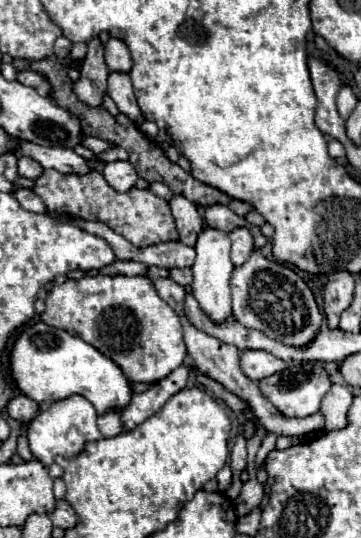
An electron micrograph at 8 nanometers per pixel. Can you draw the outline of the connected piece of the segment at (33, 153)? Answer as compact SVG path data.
M18 140L16 156L30 156L36 162L40 162L42 168L54 168L62 174L88 174L88 172L92 172L90 164L82 156L78 156L74 150L68 150L68 148L48 148L48 146L38 146L32 142Z

